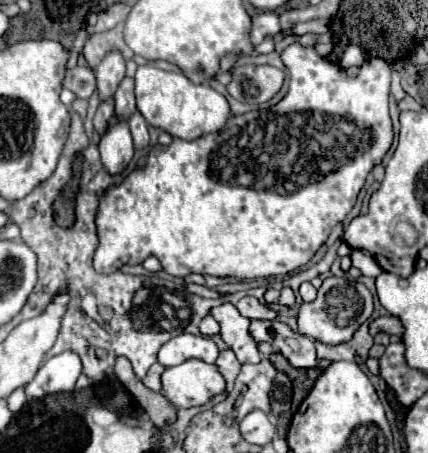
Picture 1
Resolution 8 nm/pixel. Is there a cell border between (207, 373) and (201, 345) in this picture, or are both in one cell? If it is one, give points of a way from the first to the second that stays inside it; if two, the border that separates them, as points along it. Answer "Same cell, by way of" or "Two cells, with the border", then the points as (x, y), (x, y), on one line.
Two cells, with the border (167, 368), (178, 366), (179, 364), (185, 362), (185, 360), (190, 360), (191, 358), (204, 360), (209, 364), (216, 363)

